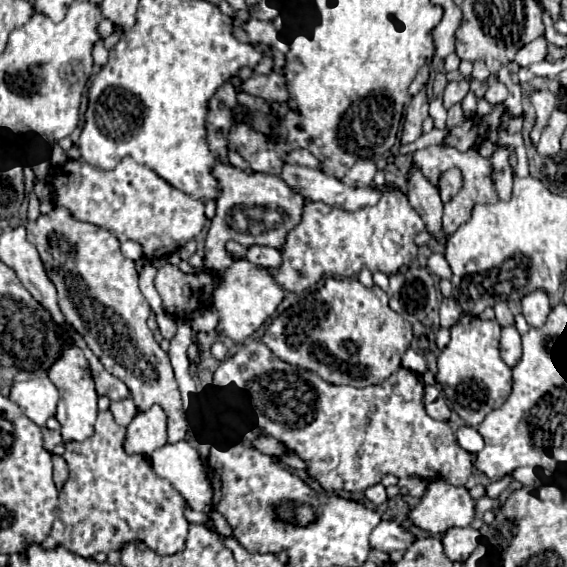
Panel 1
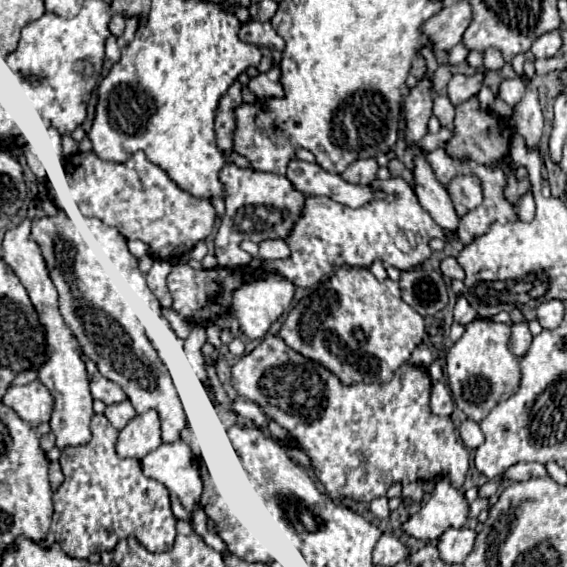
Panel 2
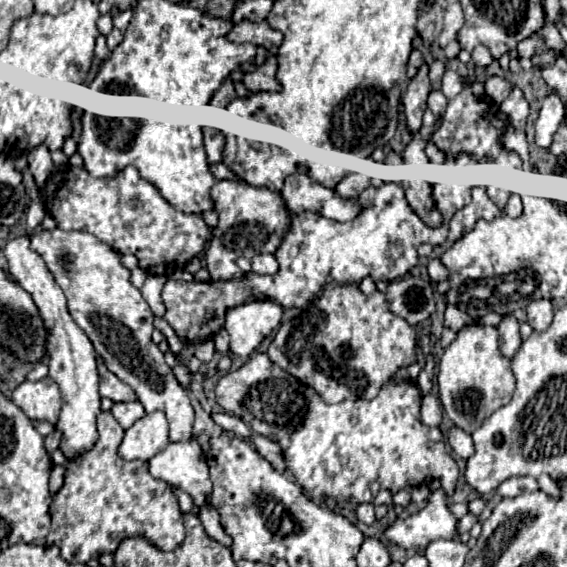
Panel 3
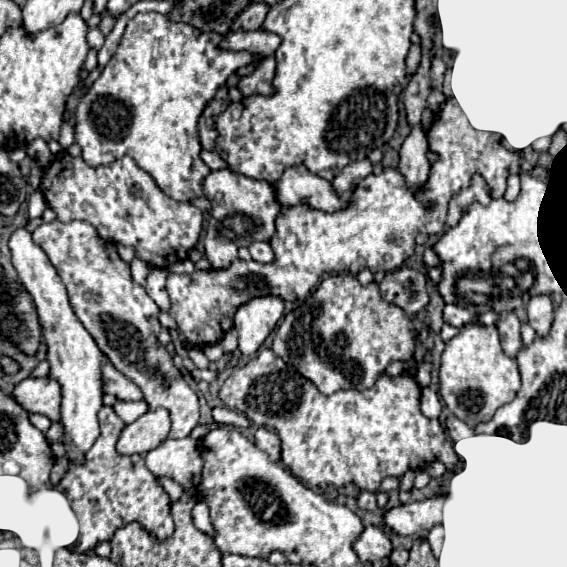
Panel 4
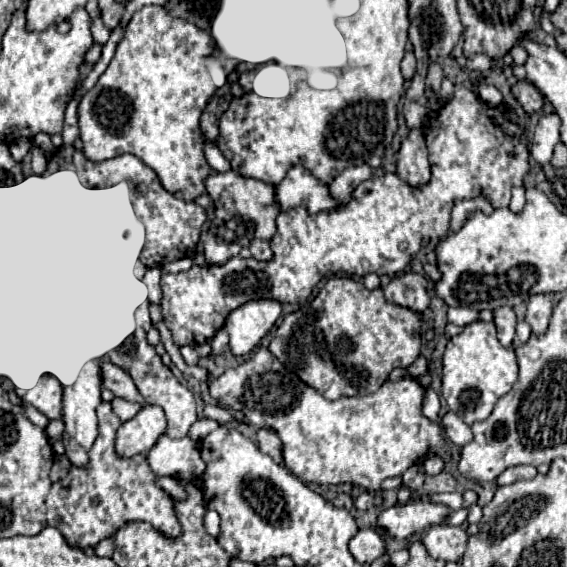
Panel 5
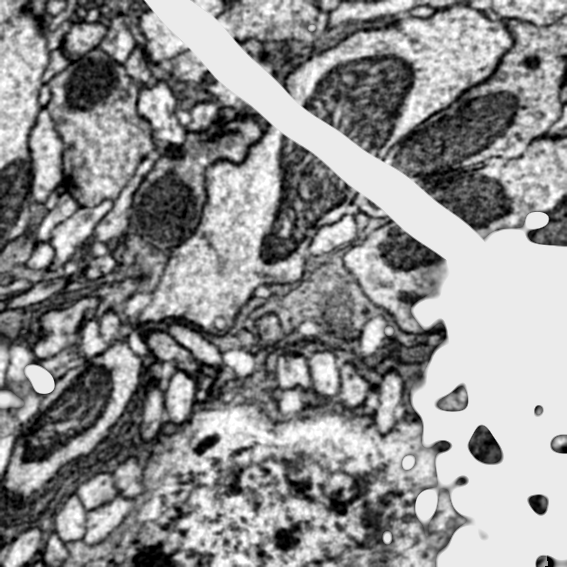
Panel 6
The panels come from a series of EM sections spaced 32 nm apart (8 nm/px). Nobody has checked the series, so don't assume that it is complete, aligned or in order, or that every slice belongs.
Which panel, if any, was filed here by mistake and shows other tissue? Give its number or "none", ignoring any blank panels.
6

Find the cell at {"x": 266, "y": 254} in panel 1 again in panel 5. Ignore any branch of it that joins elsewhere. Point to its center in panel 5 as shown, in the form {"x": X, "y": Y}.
{"x": 261, "y": 250}

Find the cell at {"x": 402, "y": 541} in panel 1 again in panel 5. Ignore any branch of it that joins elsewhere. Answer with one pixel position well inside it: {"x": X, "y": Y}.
{"x": 368, "y": 546}

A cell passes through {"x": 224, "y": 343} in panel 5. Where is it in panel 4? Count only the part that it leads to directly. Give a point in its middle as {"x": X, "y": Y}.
{"x": 231, "y": 340}

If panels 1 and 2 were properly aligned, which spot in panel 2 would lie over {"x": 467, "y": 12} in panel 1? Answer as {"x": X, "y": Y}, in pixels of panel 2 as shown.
{"x": 477, "y": 3}

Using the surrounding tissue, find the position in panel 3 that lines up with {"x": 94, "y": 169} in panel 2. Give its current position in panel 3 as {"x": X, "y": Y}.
{"x": 85, "y": 185}

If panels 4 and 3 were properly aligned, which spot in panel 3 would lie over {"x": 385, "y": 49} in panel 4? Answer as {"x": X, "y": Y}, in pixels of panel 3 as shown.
{"x": 384, "y": 53}

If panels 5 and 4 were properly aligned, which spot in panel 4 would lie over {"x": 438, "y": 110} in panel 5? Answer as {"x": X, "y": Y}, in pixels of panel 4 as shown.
{"x": 440, "y": 102}

